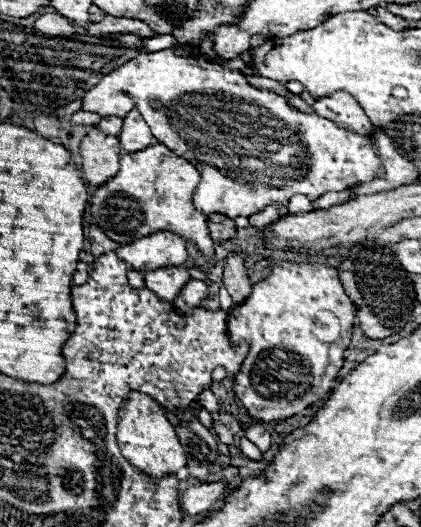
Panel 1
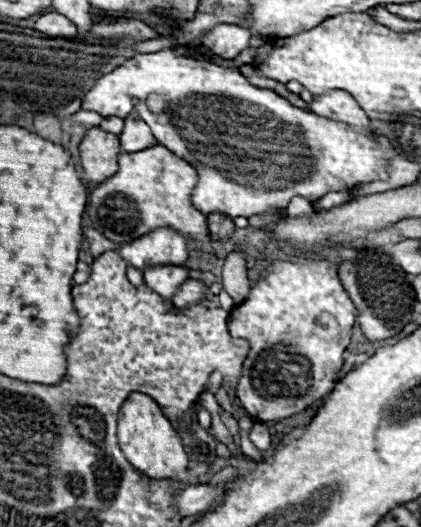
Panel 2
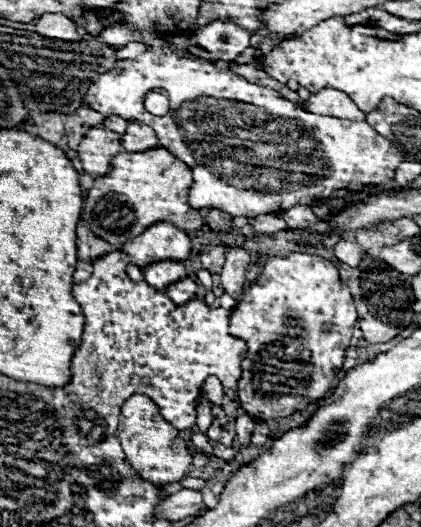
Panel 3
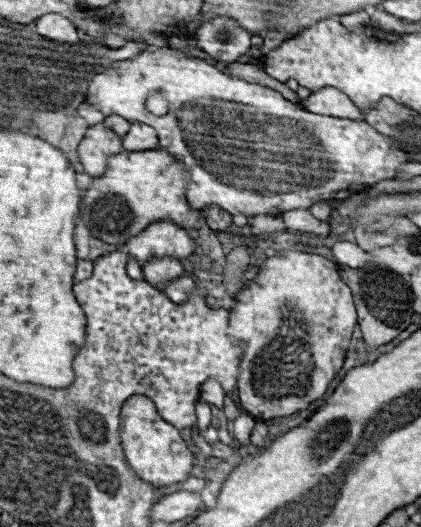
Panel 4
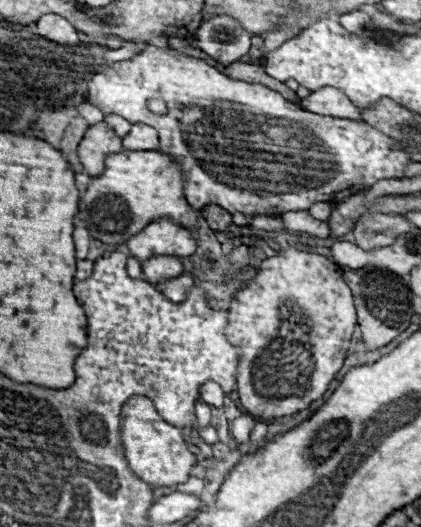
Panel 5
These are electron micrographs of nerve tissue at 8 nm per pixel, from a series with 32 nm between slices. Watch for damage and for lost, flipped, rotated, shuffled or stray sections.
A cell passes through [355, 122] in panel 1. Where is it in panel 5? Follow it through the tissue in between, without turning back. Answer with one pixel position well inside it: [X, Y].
[326, 102]

